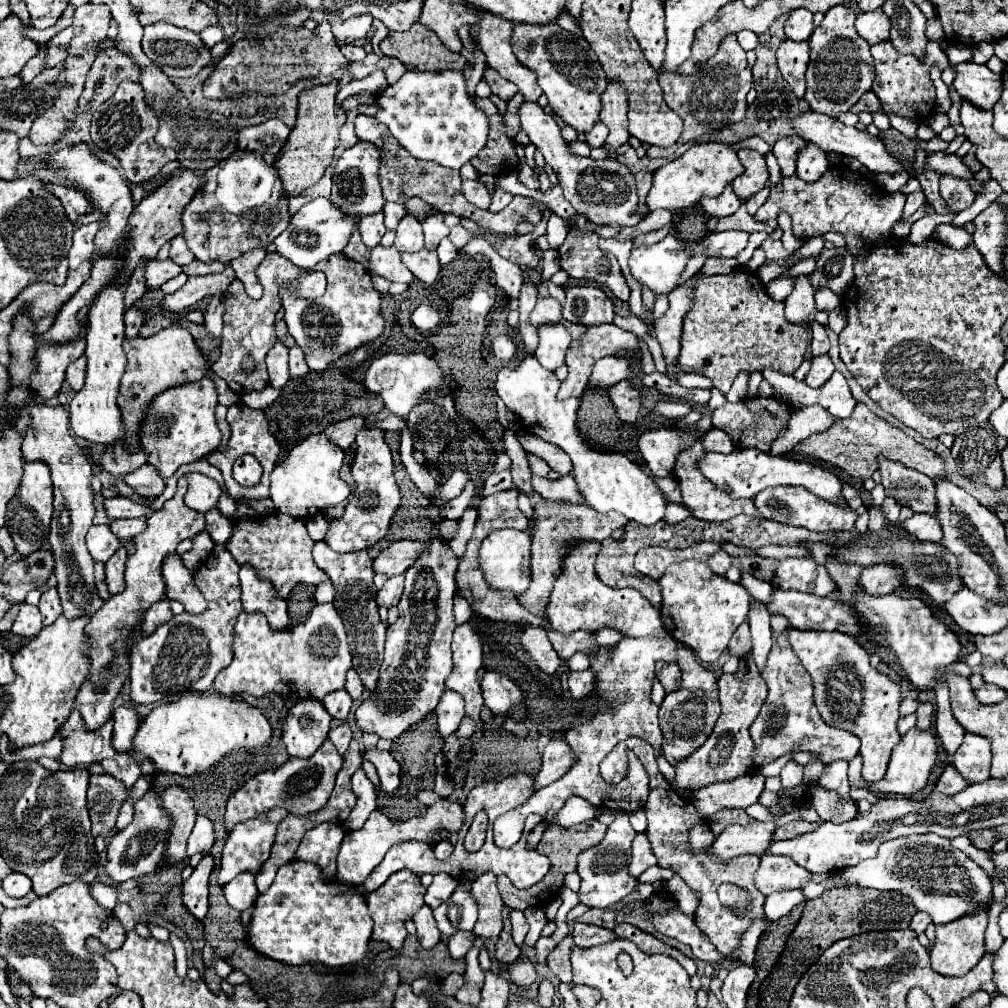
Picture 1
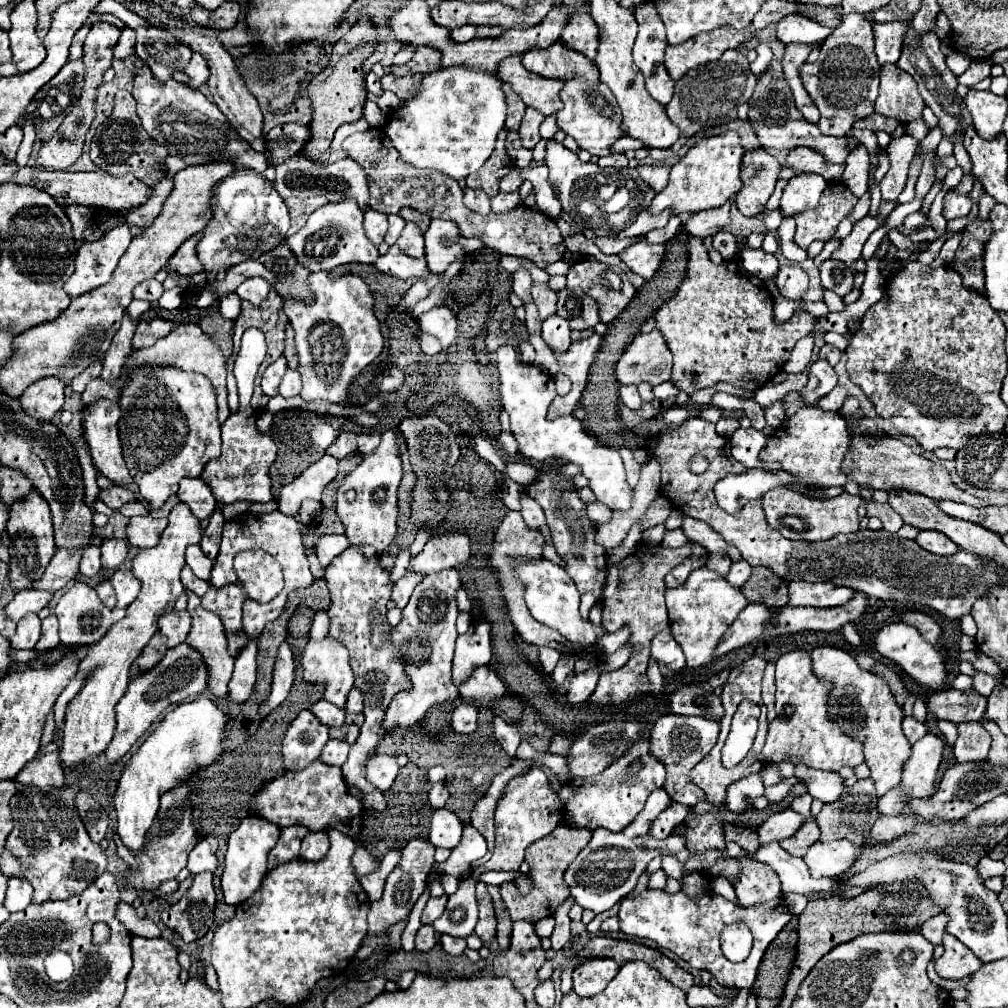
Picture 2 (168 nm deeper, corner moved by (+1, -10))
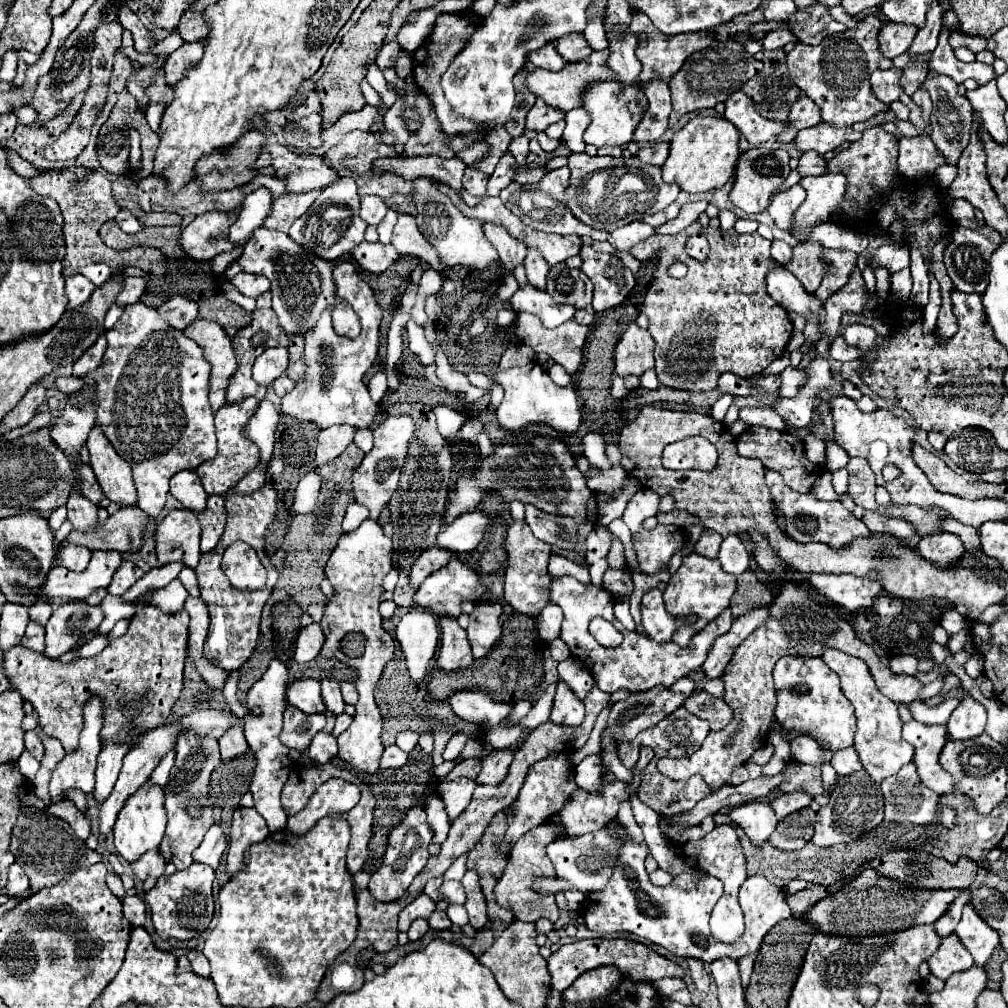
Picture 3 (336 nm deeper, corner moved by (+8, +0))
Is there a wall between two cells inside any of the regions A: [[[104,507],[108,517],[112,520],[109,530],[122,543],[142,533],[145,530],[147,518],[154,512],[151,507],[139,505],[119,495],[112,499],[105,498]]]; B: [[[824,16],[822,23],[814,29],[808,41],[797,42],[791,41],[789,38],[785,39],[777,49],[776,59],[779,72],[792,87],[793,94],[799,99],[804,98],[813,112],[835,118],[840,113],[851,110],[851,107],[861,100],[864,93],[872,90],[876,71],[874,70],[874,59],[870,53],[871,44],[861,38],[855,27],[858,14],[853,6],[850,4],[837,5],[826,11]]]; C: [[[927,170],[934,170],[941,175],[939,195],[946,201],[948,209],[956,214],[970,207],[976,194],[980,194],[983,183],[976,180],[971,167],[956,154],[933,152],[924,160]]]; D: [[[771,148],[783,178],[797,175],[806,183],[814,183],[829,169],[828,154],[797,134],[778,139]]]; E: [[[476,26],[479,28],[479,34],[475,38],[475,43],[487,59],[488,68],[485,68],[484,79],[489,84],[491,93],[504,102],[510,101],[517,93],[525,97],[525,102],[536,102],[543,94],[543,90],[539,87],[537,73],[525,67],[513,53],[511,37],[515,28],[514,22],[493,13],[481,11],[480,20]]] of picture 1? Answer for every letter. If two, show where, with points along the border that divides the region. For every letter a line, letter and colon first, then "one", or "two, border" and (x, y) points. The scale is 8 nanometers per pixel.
A: two, border (146, 518), (140, 516), (112, 520)
B: two, border (808, 41), (809, 58), (805, 71), (806, 90), (803, 95), (804, 97)
C: two, border (941, 176), (943, 174), (952, 174), (963, 178), (975, 194)
D: two, border (806, 142), (796, 156), (794, 174)
E: two, border (488, 68), (496, 70), (510, 80), (517, 87), (518, 92)

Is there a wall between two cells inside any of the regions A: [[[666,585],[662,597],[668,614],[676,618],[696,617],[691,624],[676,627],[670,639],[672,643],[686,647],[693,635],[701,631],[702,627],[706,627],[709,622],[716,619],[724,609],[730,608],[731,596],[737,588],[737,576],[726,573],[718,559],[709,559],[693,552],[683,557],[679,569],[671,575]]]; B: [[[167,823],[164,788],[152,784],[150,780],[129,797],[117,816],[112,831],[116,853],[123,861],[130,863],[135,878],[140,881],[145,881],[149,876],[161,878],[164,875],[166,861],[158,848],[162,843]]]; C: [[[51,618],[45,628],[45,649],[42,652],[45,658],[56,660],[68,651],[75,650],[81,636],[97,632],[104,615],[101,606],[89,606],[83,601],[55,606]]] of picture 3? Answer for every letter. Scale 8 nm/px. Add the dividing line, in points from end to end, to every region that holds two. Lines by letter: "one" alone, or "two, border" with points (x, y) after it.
A: one
B: two, border (157, 848), (147, 850), (130, 863)
C: one

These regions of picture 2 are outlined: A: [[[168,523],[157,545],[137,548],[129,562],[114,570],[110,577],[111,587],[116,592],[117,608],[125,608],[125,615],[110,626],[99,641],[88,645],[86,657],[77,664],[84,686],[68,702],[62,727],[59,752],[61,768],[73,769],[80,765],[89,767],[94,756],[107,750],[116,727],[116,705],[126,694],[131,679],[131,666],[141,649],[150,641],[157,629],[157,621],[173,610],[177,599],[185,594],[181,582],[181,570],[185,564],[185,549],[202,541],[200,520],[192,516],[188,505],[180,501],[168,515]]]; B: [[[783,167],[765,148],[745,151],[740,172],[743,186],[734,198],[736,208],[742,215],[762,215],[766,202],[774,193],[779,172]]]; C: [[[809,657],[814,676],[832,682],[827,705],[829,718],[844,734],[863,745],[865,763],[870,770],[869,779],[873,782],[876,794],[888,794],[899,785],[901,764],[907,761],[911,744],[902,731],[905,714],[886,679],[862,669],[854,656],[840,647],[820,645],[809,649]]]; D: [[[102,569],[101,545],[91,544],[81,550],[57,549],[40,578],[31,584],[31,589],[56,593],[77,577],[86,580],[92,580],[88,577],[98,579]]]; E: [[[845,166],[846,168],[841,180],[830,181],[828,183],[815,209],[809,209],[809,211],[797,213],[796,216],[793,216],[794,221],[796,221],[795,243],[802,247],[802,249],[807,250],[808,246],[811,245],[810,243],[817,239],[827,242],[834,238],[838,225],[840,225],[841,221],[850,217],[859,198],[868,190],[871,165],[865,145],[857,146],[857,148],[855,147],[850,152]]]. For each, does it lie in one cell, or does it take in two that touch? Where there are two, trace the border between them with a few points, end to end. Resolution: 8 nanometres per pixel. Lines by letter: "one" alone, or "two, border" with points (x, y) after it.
A: two, border (129, 561), (132, 575), (139, 583), (140, 588), (138, 594), (124, 607)
B: one
C: one
D: two, border (84, 548), (78, 563), (78, 573), (80, 576)
E: two, border (841, 179), (849, 189), (858, 198)

